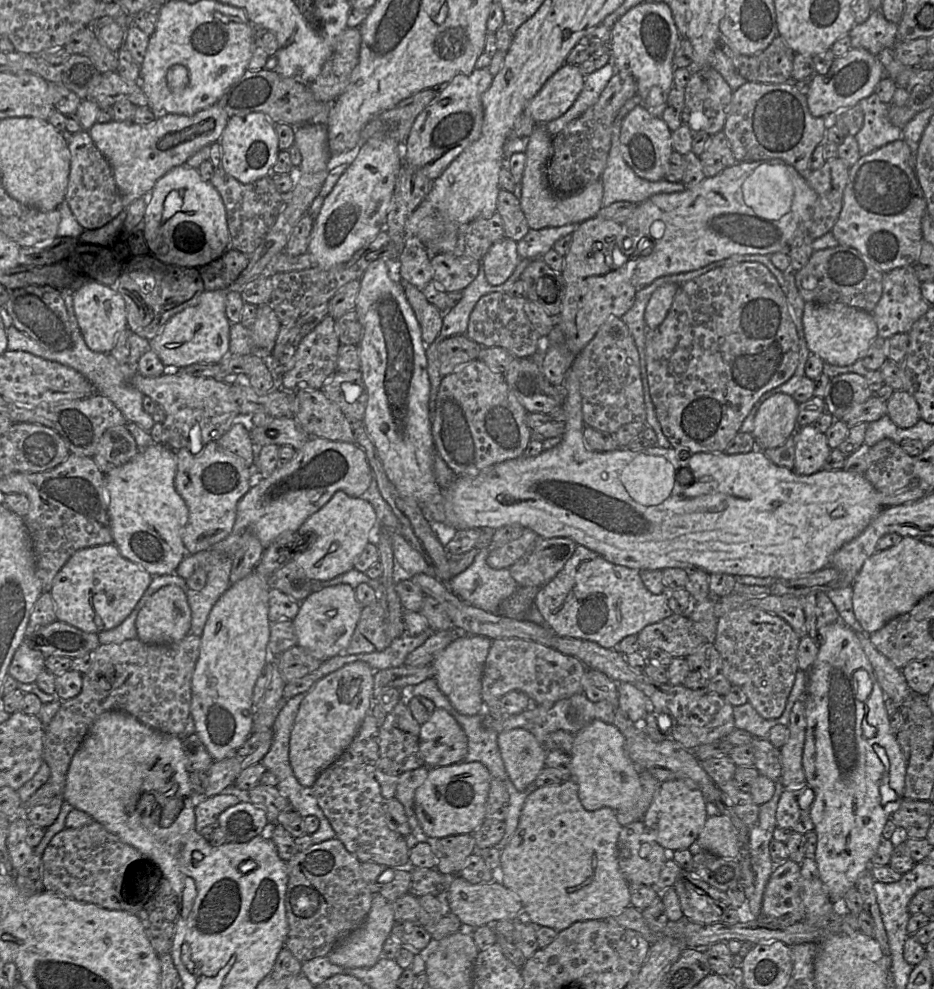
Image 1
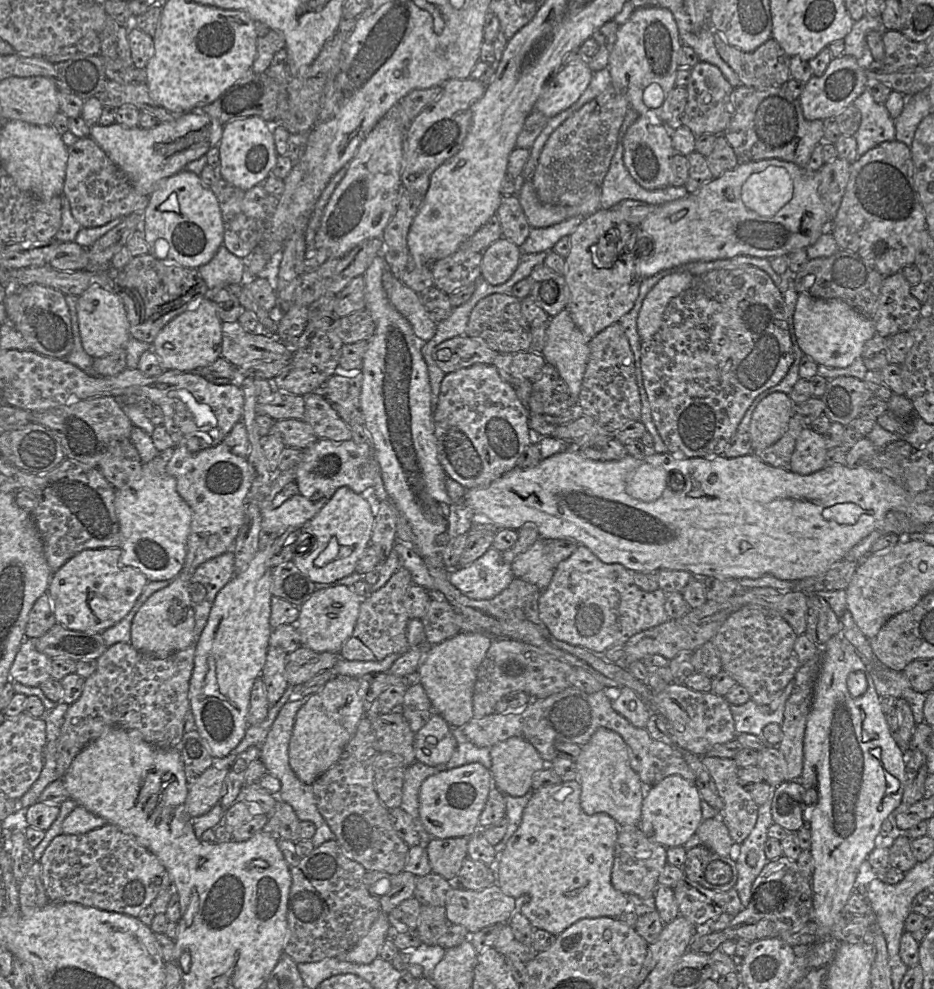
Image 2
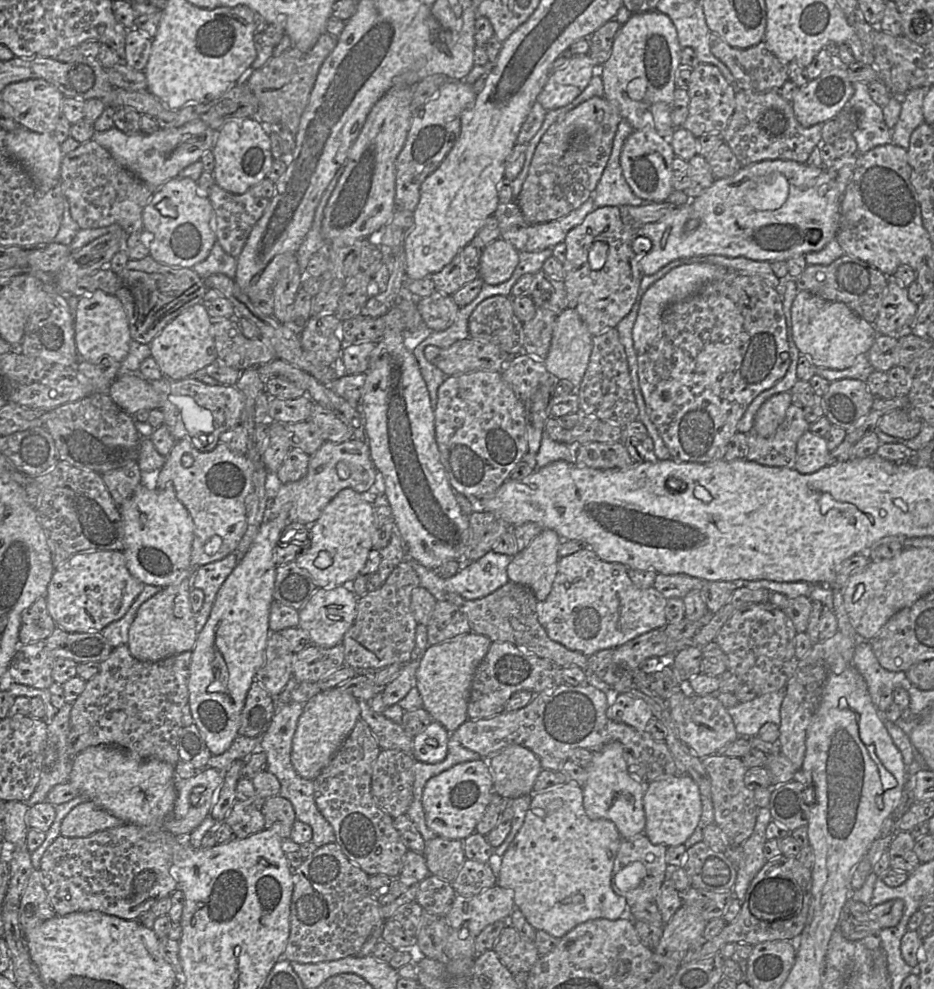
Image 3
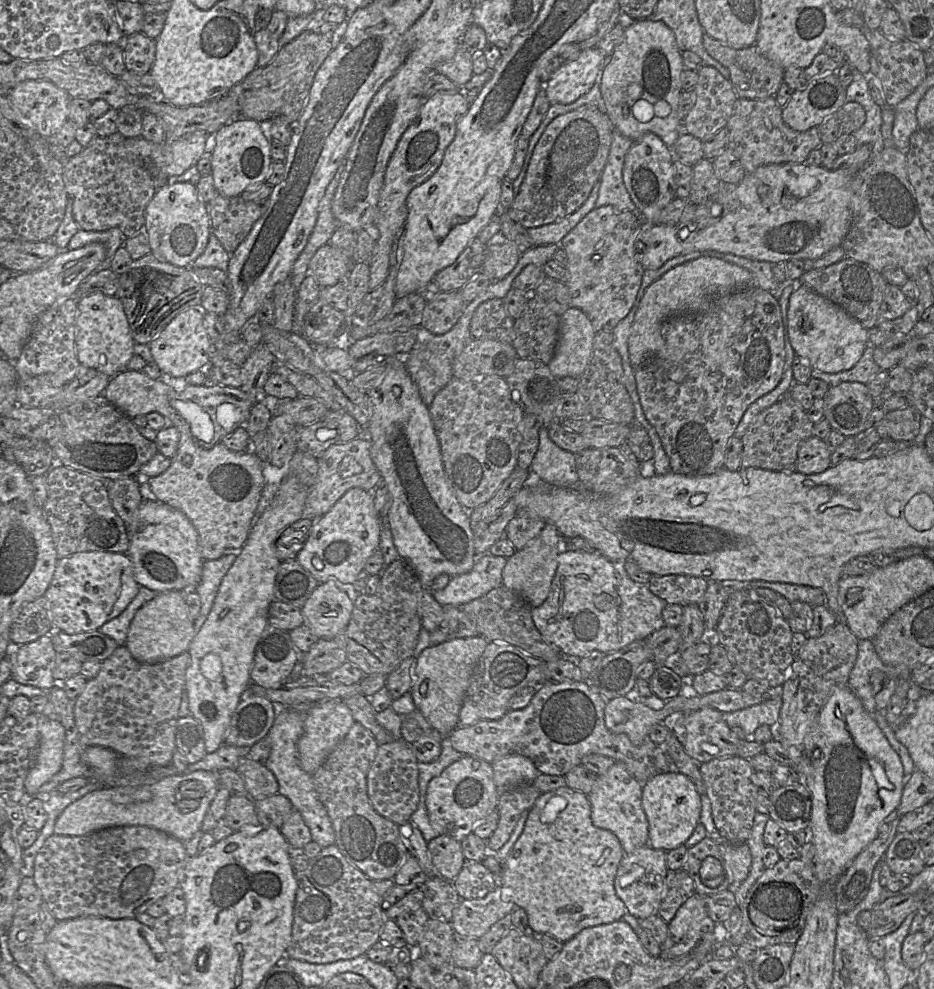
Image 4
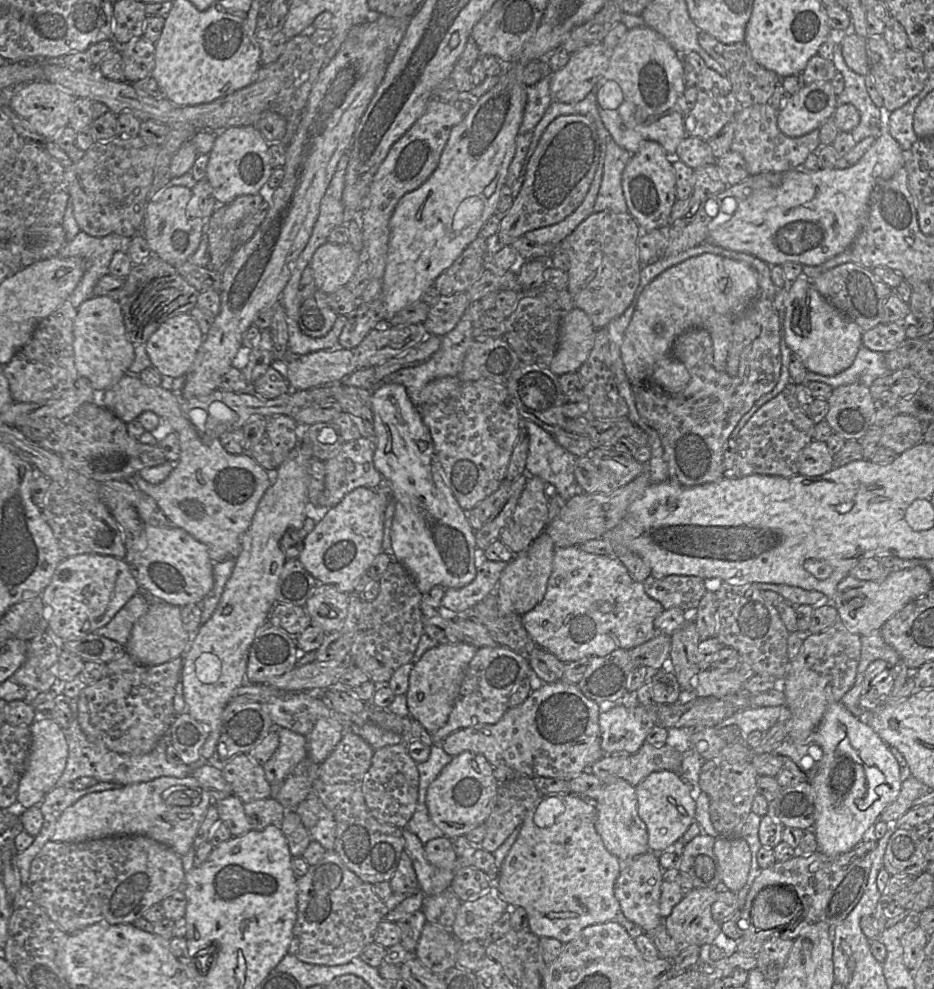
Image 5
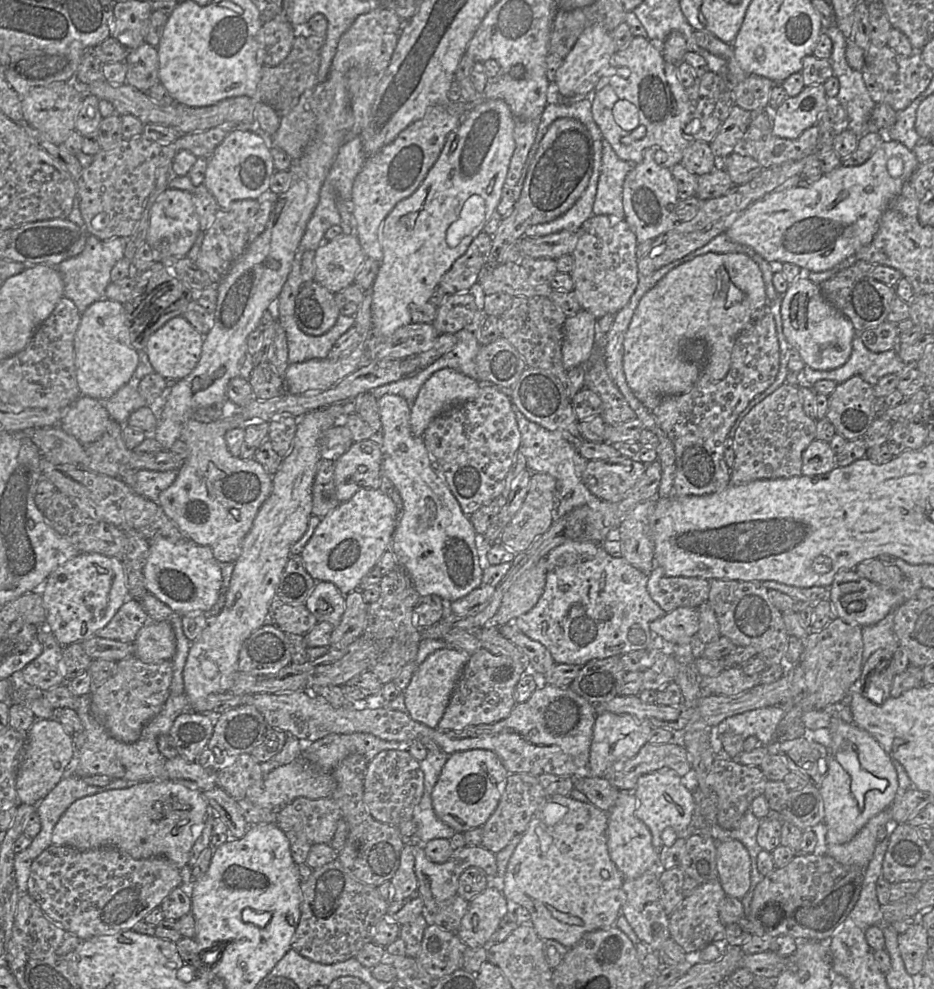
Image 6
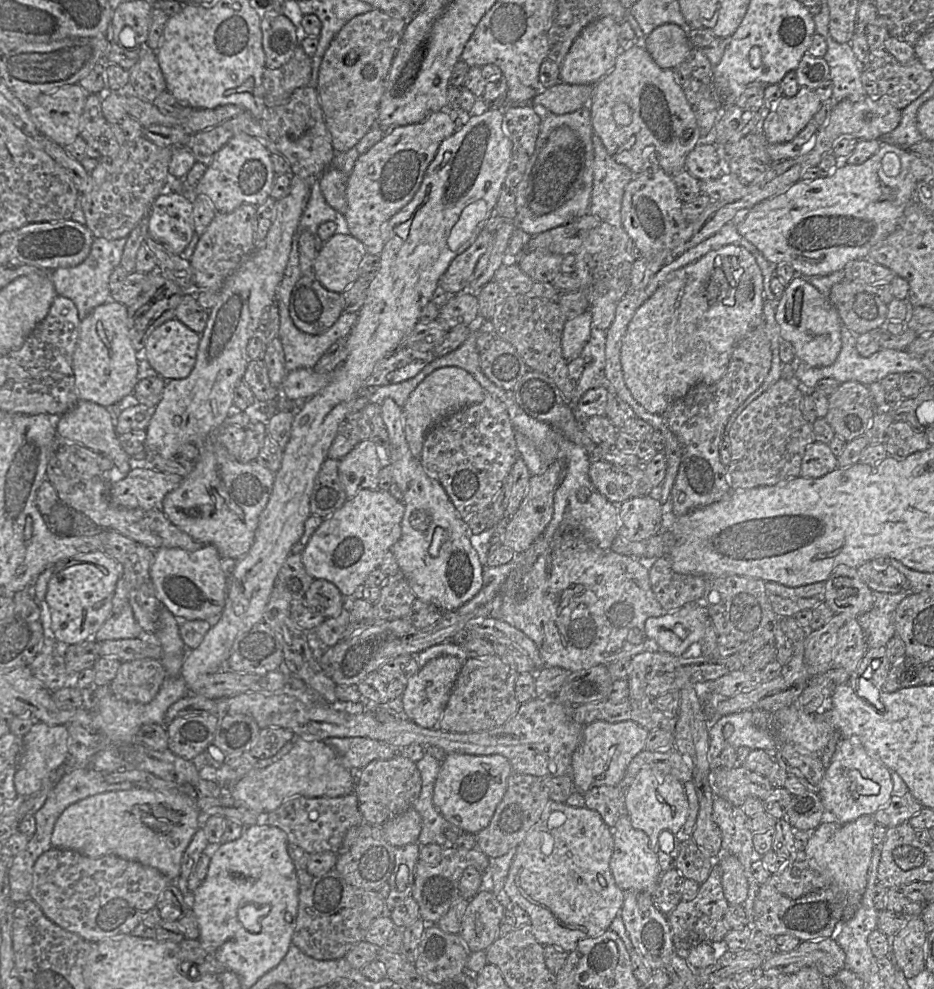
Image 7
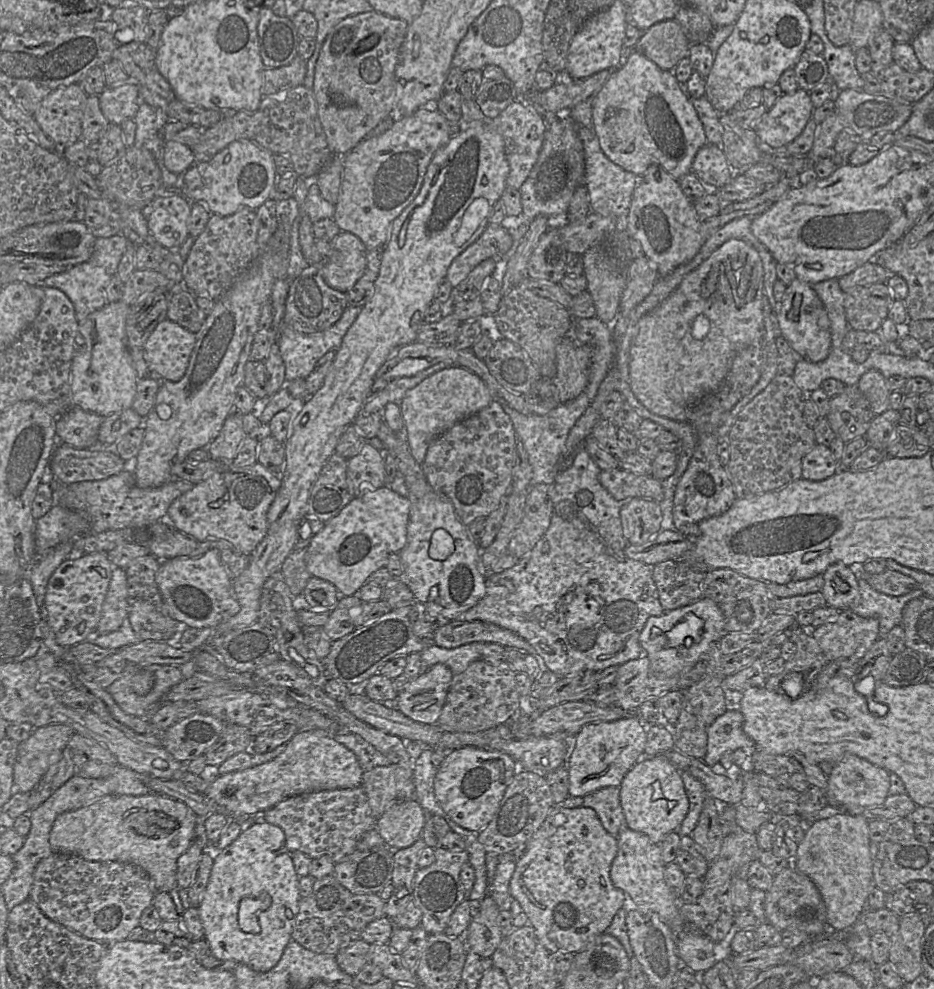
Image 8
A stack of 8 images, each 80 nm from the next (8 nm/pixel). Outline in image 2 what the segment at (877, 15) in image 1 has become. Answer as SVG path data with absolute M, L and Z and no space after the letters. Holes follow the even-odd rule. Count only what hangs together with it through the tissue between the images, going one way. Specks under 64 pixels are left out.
M865 14L860 20L854 22L851 31L844 38L844 55L854 57L859 65L861 62L866 64L873 62L866 42L866 36L871 31L883 34L886 29L880 17Z

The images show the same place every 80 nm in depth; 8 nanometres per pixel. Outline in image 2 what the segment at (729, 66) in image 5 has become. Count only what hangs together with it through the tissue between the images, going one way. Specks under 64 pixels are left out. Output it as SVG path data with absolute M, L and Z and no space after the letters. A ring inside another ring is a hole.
M714 31L714 45L720 57L737 74L743 86L755 89L770 87L783 87L790 77L790 57L783 51L779 44L772 38L764 42L752 52L743 52L729 45L723 36Z

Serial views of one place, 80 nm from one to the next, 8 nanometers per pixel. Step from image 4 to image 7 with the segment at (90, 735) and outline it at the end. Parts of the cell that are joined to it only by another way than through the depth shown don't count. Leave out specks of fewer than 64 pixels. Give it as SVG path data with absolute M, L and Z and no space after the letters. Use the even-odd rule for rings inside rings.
M144 658L121 662L109 686L115 697L141 703L150 702L167 677L160 660Z

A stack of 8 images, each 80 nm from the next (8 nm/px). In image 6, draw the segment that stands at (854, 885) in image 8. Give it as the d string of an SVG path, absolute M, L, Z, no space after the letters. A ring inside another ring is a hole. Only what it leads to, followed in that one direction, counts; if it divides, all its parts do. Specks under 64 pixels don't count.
M889 808L872 817L865 826L845 844L826 844L825 828L823 822L814 830L817 835L818 852L834 858L843 865L857 865L867 868L871 861L877 841L877 832L891 820Z

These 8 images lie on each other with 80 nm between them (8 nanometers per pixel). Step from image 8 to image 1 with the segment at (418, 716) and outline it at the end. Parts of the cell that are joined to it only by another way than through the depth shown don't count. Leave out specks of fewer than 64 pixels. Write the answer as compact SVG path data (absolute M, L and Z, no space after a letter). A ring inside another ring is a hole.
M463 635L442 650L431 664L439 689L462 715L477 715L484 710L482 675L491 645L492 640L487 637Z

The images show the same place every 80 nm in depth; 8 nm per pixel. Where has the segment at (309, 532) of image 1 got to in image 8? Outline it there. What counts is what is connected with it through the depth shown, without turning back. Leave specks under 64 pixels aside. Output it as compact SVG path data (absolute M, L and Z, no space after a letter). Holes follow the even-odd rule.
M387 485L354 497L312 537L305 556L309 572L315 577L332 583L344 596L353 596L365 585L367 578L373 572L387 565L391 553L399 553L405 546L410 507L408 497L399 495Z

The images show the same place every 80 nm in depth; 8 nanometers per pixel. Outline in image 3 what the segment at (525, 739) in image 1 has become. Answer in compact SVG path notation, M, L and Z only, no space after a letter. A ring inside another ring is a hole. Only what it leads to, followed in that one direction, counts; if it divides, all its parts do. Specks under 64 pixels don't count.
M513 744L482 759L488 761L493 792L504 799L515 799L534 793L534 783L543 768L539 758L531 750Z

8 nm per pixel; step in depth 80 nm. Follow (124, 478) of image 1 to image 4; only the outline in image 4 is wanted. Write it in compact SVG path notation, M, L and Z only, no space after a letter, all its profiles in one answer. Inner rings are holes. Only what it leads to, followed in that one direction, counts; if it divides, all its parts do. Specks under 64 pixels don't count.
M143 500L130 519L128 535L127 555L132 563L134 578L140 586L158 592L196 591L204 559L198 532L184 512L158 500Z

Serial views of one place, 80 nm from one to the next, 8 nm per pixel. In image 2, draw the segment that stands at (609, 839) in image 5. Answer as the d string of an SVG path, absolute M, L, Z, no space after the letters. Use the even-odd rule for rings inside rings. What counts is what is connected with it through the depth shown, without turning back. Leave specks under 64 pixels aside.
M599 728L582 747L575 761L581 784L581 807L588 815L606 813L620 828L639 825L646 788L630 766L629 750L624 739L615 731Z

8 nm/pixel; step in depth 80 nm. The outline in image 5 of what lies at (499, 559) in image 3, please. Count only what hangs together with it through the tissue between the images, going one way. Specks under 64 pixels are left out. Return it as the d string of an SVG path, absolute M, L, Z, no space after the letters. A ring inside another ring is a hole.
M486 560L477 568L474 580L461 588L447 588L441 607L461 613L487 597L496 587L502 572L508 565L505 561Z

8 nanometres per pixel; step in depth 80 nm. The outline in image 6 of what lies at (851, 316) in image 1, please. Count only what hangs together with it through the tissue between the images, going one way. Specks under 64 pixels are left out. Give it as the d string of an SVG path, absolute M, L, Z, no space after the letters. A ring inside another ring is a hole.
M802 274L798 276L792 283L789 283L781 298L780 314L786 341L799 352L807 366L814 370L828 371L841 367L847 362L852 352L852 341L859 334L852 322L825 299L819 285L814 284Z

